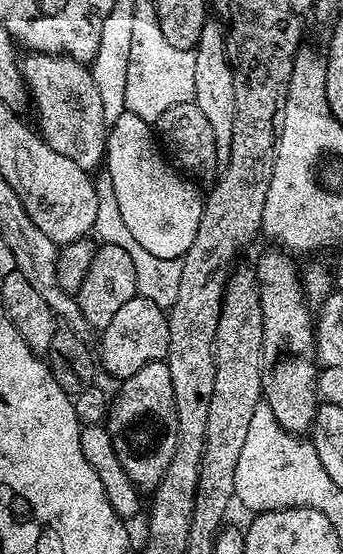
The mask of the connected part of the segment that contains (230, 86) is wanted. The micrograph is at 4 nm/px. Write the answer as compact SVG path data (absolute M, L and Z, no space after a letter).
M207 20L204 28L200 32L200 40L193 49L196 56L196 92L194 93L194 102L204 112L208 125L212 128L212 136L216 136L216 160L219 167L228 164L228 156L232 148L232 116L236 116L236 84L232 76L230 67L230 57L226 51L226 27L221 21Z

